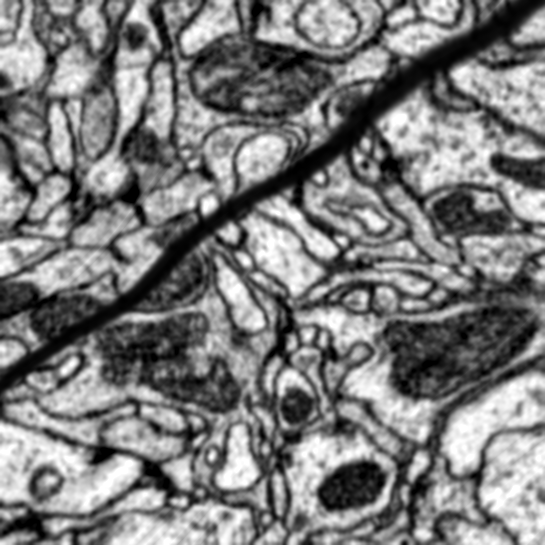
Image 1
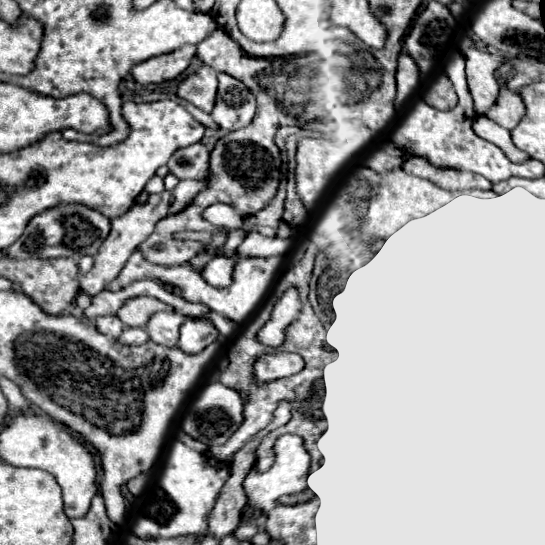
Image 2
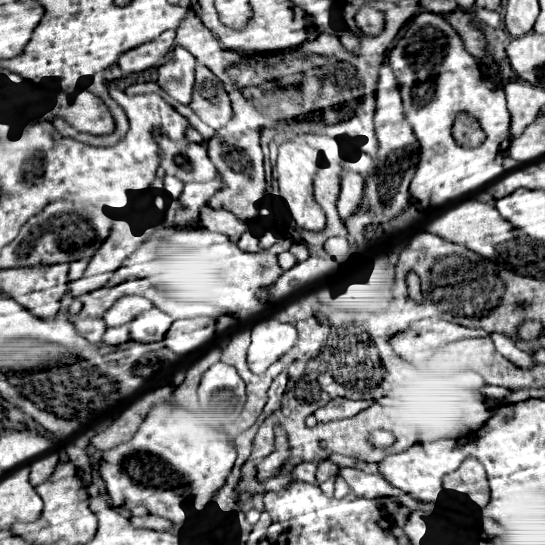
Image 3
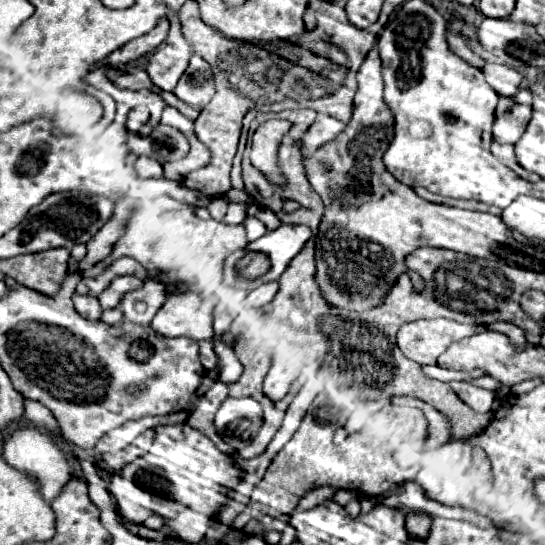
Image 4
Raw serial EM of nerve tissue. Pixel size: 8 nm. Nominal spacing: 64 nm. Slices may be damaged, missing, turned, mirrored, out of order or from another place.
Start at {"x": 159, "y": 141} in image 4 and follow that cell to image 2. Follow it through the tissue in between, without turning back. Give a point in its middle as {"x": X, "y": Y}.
{"x": 191, "y": 163}

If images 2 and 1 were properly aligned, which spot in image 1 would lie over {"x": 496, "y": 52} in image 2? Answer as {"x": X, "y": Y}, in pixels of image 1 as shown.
{"x": 31, "y": 95}

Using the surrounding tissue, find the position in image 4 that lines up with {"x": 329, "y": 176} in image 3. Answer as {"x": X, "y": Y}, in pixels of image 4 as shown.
{"x": 304, "y": 141}

